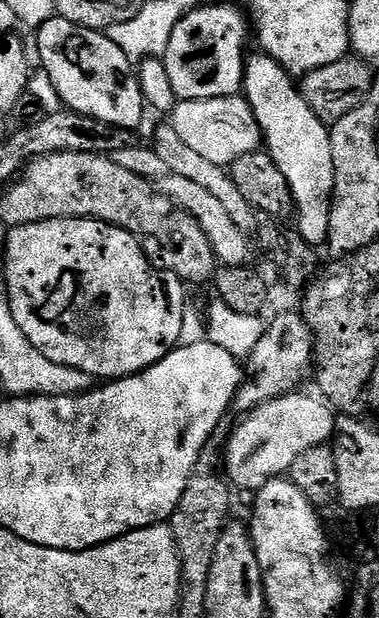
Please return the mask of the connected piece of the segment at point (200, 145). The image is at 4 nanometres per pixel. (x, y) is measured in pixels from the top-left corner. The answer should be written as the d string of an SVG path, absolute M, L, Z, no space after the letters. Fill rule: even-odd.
M244 96L212 98L211 100L181 100L171 115L172 133L178 134L199 156L211 160L218 168L229 168L239 156L247 156L255 148L253 109Z

